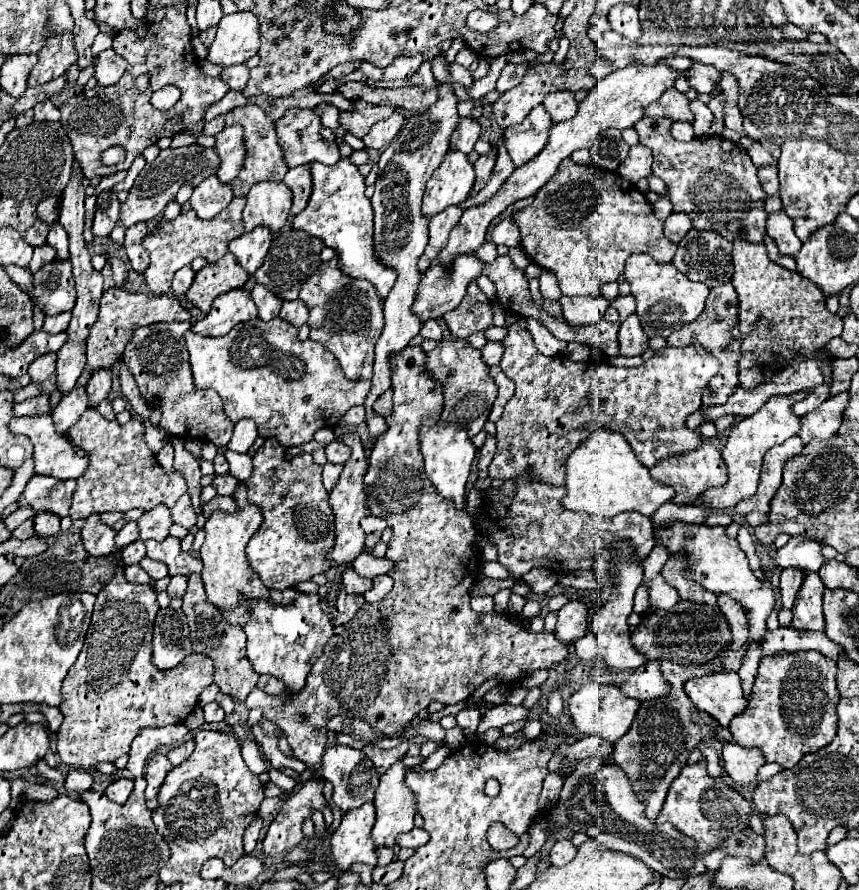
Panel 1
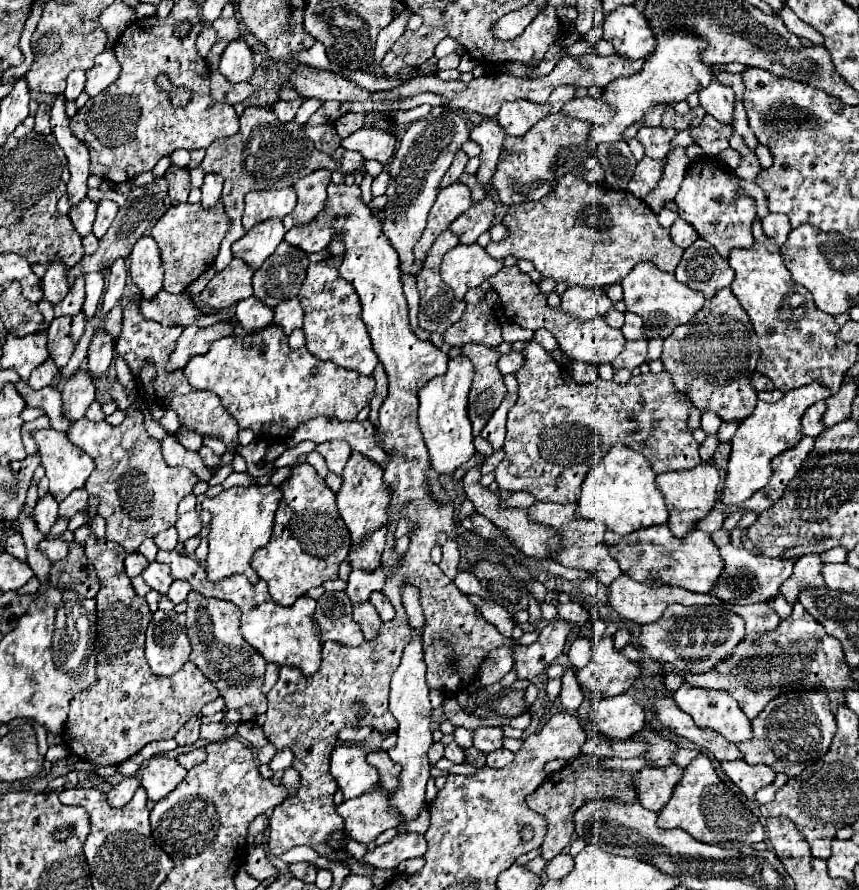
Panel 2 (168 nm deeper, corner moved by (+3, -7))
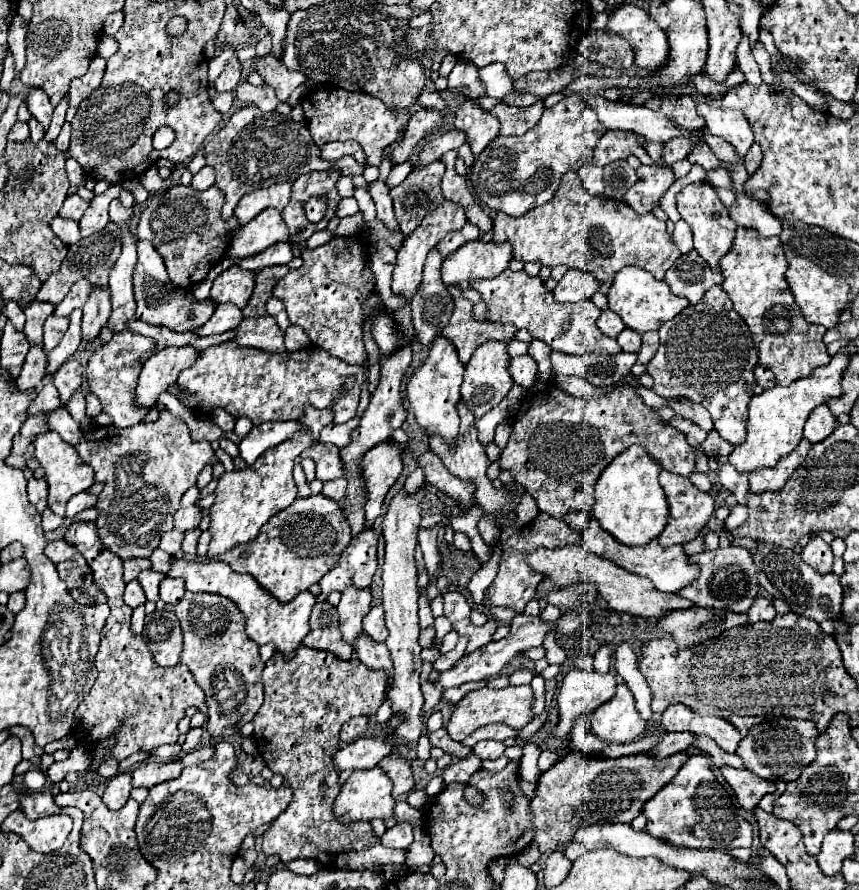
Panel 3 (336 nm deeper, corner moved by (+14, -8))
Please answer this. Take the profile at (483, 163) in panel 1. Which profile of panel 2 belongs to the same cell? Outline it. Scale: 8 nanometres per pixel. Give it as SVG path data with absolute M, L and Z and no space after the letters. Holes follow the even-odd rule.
M484 118L482 122L474 124L474 128L470 130L470 140L474 140L476 144L482 146L480 168L478 168L476 176L478 176L478 182L484 186L490 184L490 178L496 170L496 162L502 152L504 136L506 136L504 128L500 128L500 124L494 118Z

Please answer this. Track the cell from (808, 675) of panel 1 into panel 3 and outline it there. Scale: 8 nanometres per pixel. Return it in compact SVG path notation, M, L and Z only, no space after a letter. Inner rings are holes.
M777 719L763 721L753 725L747 737L741 739L737 753L745 763L745 769L757 773L769 781L795 781L801 775L801 769L815 759L815 741L819 737L819 729L813 721L803 719ZM777 721L785 721L785 725L777 725Z

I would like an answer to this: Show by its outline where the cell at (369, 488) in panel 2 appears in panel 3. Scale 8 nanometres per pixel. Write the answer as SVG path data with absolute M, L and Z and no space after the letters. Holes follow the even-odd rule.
M379 443L363 455L361 469L365 483L365 527L371 527L381 515L385 495L401 475L403 459L395 445Z

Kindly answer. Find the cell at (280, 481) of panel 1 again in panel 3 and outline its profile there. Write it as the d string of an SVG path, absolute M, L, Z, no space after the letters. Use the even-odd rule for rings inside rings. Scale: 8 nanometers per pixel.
M311 495L295 499L287 509L279 511L267 521L259 537L249 541L249 545L239 545L237 549L225 553L225 561L237 573L249 573L265 587L277 601L287 603L297 593L307 591L313 583L337 565L341 553L351 541L351 527L347 525L337 501Z

